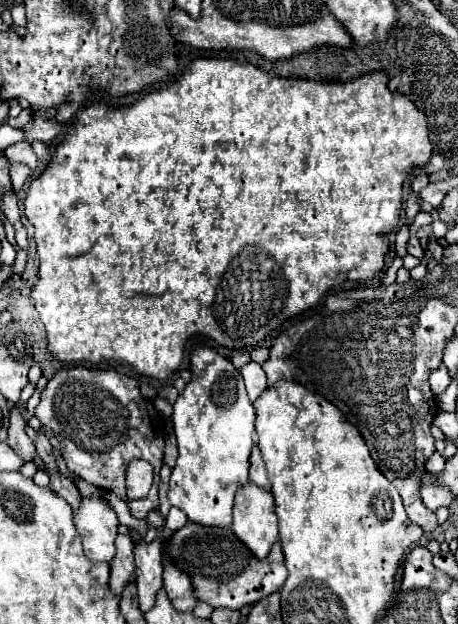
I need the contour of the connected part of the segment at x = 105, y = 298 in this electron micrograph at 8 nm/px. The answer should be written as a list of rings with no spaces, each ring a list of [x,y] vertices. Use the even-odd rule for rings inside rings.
[[[202,57],[202,59],[194,59],[184,73],[180,75],[180,79],[162,85],[160,89],[152,89],[146,92],[143,99],[136,101],[130,107],[110,107],[106,103],[92,103],[86,109],[80,109],[74,119],[72,125],[66,133],[66,137],[56,145],[56,151],[52,155],[52,159],[48,161],[46,169],[42,171],[42,175],[38,175],[26,193],[24,199],[24,213],[28,217],[28,221],[34,225],[36,233],[34,233],[34,241],[36,241],[36,249],[38,249],[38,257],[40,257],[40,281],[34,285],[32,289],[32,299],[36,301],[36,309],[40,313],[42,323],[46,325],[48,331],[48,349],[50,353],[66,363],[80,363],[80,361],[92,361],[98,363],[98,359],[114,359],[114,361],[122,361],[128,363],[130,367],[134,367],[138,373],[146,375],[146,377],[154,377],[154,379],[168,379],[173,375],[175,370],[181,365],[184,357],[184,345],[190,335],[206,335],[214,341],[218,341],[220,345],[228,347],[228,349],[238,349],[238,351],[252,351],[252,347],[262,341],[270,331],[280,329],[282,321],[288,321],[294,315],[300,315],[302,311],[314,307],[320,303],[320,299],[324,297],[324,293],[336,285],[338,281],[338,273],[344,279],[350,281],[364,281],[364,279],[372,279],[382,267],[384,267],[384,255],[388,253],[388,245],[384,243],[382,235],[388,235],[394,229],[394,223],[398,225],[398,217],[400,217],[400,207],[402,207],[402,185],[408,177],[410,169],[418,169],[422,165],[428,163],[430,155],[432,155],[432,143],[430,143],[430,129],[426,123],[426,115],[402,93],[392,91],[388,87],[386,73],[382,73],[382,69],[374,69],[372,73],[364,73],[362,77],[354,77],[348,81],[336,81],[336,83],[326,83],[326,81],[314,81],[314,79],[290,79],[290,77],[278,77],[274,73],[268,73],[266,69],[244,61],[238,63],[234,59],[218,59],[218,57]]]

